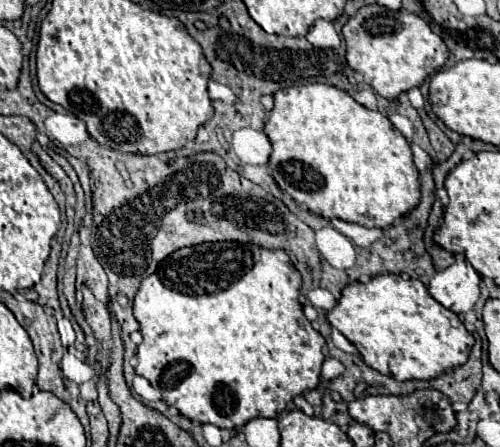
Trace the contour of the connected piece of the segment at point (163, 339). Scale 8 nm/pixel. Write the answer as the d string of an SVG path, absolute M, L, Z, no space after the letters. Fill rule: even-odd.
M224 241L224 243L202 243L196 247L184 247L184 249L174 251L158 265L158 269L150 277L142 281L134 297L134 317L140 323L140 333L144 337L136 353L136 359L138 359L136 373L146 377L152 383L152 387L162 393L162 399L170 407L176 407L184 417L196 423L212 423L220 429L240 429L254 417L276 417L280 411L286 409L286 405L296 395L302 395L304 391L314 389L318 385L320 367L324 361L322 347L326 341L302 313L302 305L298 301L300 287L302 287L300 273L282 249L268 251L258 245L250 245L250 243L232 243L232 241L226 243Z

